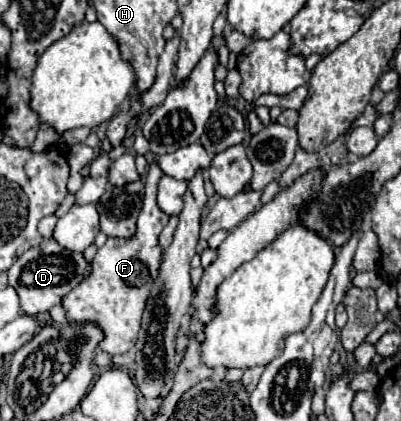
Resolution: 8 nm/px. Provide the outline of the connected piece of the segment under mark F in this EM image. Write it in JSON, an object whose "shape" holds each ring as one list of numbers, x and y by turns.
{"shape":[[151,163,145,177,143,207,137,219,135,235,131,235,131,239,109,237,91,263,93,265,91,275,83,283,79,283,79,287,69,291,61,301,67,313,67,321,77,321,77,323,89,321,103,331,103,341,99,343,99,349,109,355,119,355,135,347,135,339,141,327,143,307,147,303,147,295,151,295,151,283,155,281,155,275,159,275,159,263,163,261,163,249,159,247,159,233,169,221,169,217,157,207,155,201,157,177,161,175,163,171,155,163]]}

